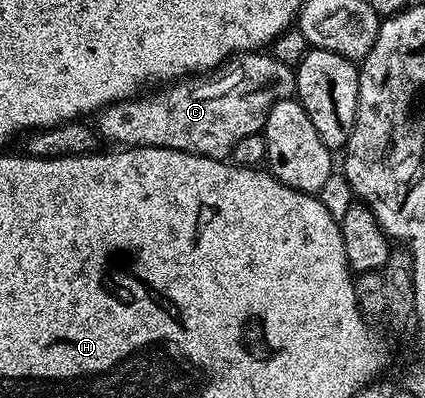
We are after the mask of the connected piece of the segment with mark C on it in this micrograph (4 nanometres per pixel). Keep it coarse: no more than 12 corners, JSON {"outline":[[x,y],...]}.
{"outline":[[238,53],[118,101],[105,142],[224,159],[295,94],[293,66]]}

